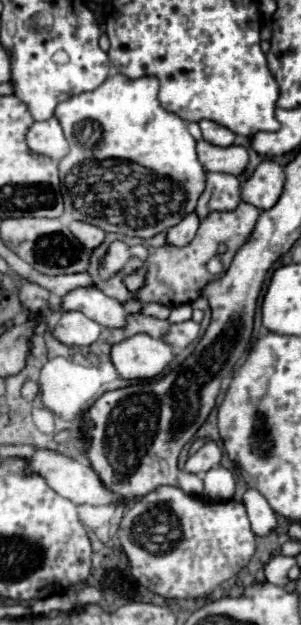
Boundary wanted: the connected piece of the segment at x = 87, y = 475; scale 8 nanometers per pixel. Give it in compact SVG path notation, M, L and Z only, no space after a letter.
M36 450L36 454L28 460L28 468L32 472L40 472L48 480L48 486L62 494L64 498L72 500L74 504L92 504L92 506L104 506L104 504L114 504L116 494L102 484L100 476L92 470L90 462L86 458L68 458L64 454L52 452L52 450Z

